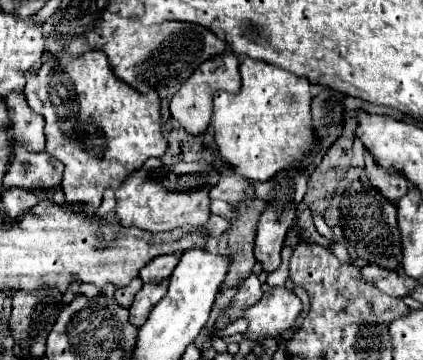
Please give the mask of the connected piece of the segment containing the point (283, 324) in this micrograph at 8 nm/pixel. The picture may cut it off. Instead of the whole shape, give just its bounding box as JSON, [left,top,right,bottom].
[244,287,302,339]

